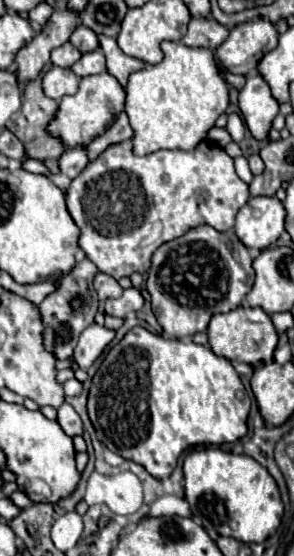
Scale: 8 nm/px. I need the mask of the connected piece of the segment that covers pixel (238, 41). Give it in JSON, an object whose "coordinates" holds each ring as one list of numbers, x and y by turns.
{"coordinates":[[264,18,238,24,230,36,216,48,216,58,226,72,250,74,258,68,260,60,278,46,274,24]]}

